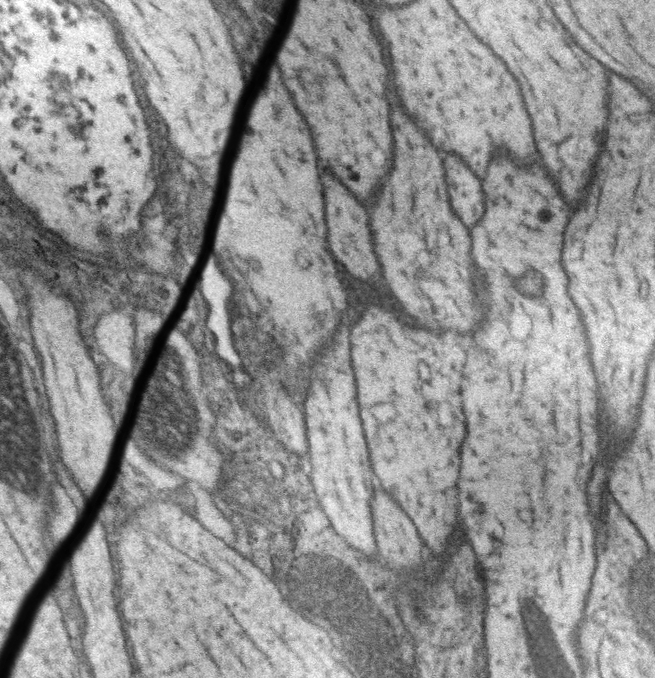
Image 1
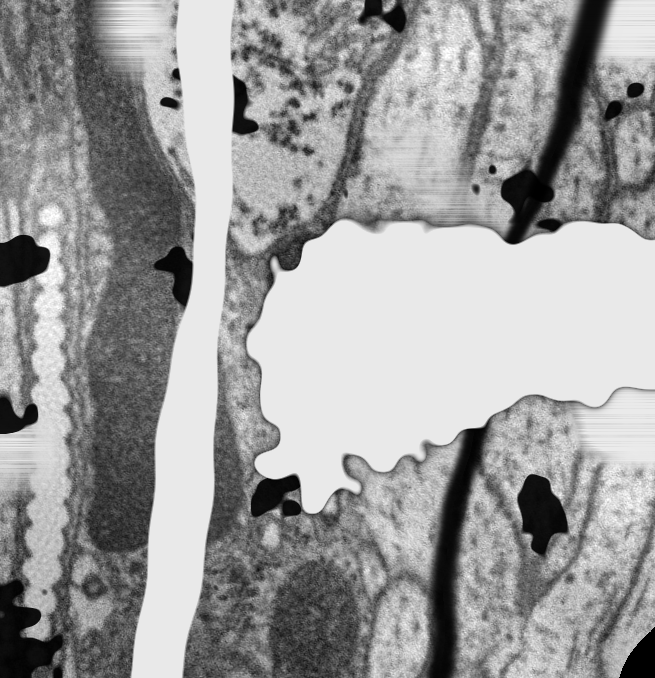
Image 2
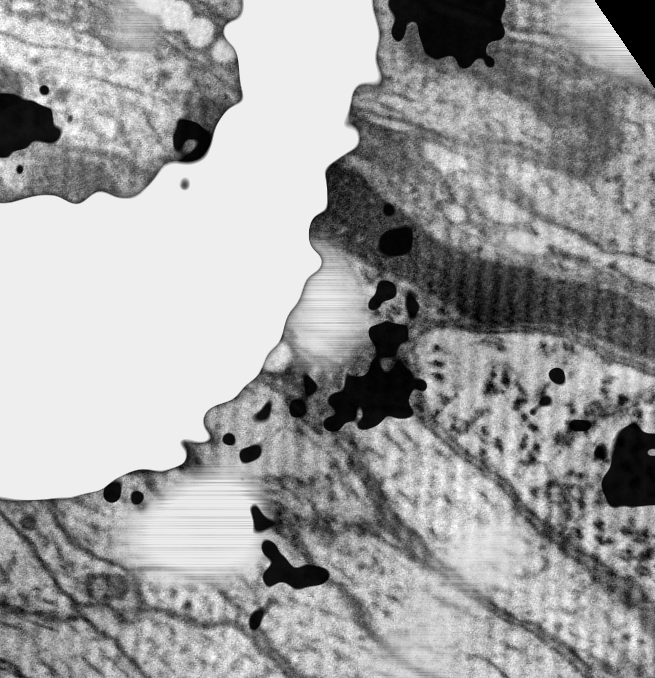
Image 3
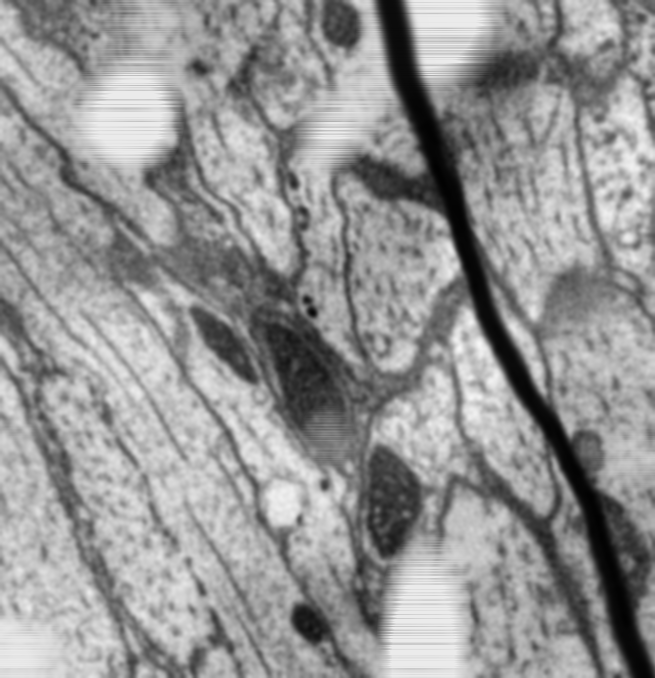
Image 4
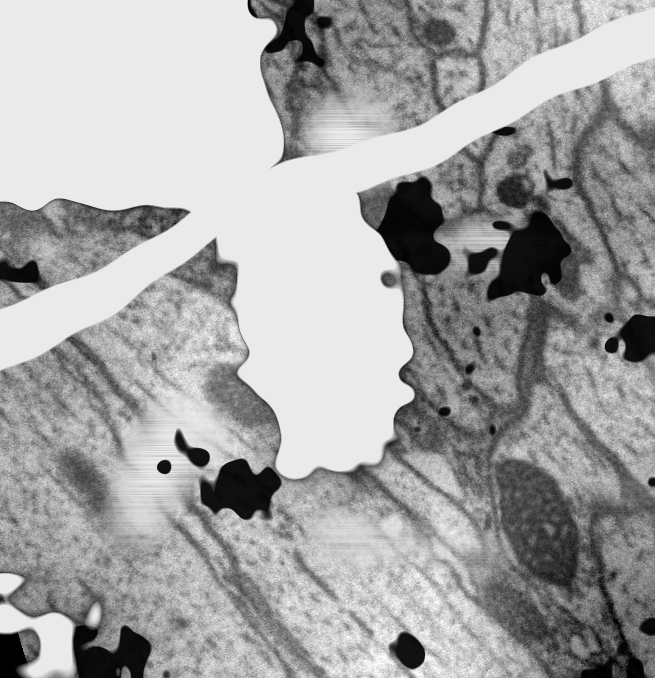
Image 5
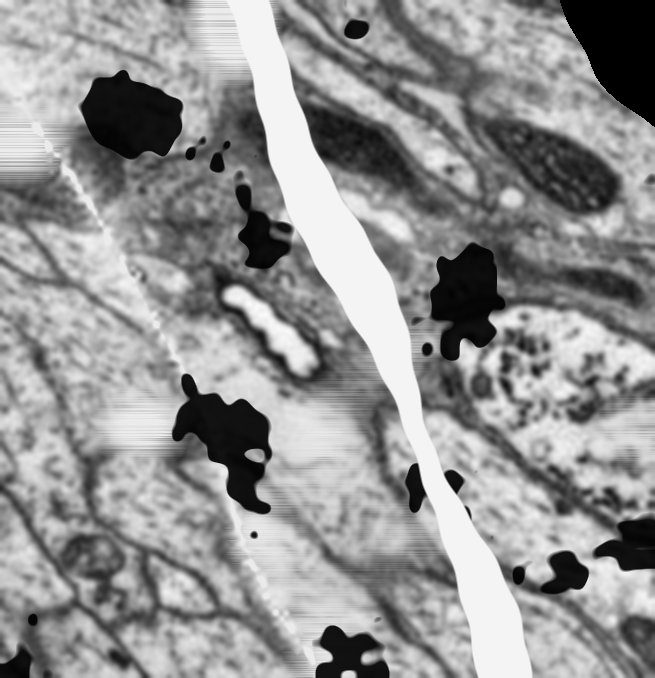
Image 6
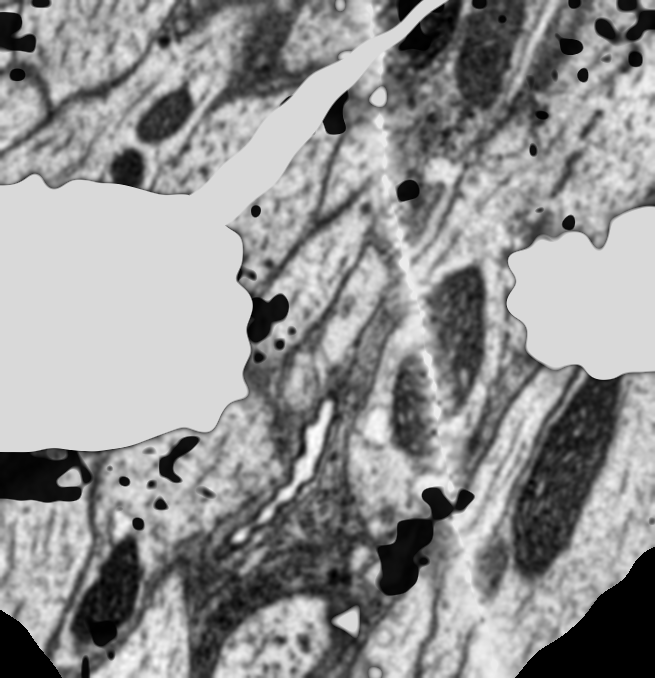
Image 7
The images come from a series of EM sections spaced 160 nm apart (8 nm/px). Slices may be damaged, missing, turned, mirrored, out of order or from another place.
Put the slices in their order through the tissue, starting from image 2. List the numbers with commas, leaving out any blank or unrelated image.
2, 3, 6, 1, 7, 5, 4

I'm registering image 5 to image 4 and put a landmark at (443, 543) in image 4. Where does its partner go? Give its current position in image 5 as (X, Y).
(581, 528)

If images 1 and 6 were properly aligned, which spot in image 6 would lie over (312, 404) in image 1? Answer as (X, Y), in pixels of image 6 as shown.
(192, 325)

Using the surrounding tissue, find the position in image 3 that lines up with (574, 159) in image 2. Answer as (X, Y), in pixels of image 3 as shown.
(321, 669)

